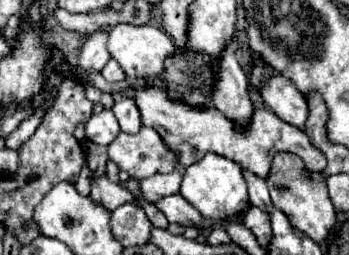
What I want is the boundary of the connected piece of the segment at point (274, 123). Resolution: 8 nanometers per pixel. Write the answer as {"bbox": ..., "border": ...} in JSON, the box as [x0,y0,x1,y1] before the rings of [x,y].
{"bbox":[134,87,324,179],"border":[[[134,87],[134,101],[142,115],[142,123],[146,127],[156,129],[170,149],[182,153],[180,155],[182,167],[188,167],[190,163],[202,159],[206,153],[216,153],[226,159],[232,159],[234,163],[240,163],[242,167],[250,169],[252,173],[264,179],[270,175],[272,155],[278,155],[280,151],[288,151],[304,161],[304,171],[308,171],[308,175],[316,175],[324,171],[324,155],[320,155],[320,151],[312,147],[308,135],[298,127],[292,127],[290,123],[282,121],[278,115],[274,115],[268,109],[256,109],[250,127],[238,131],[234,129],[234,123],[226,119],[218,109],[214,107],[194,109],[180,101],[170,101],[160,87]]]}

